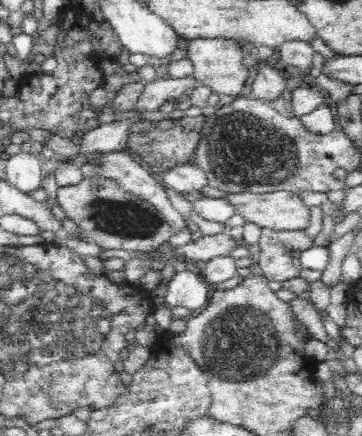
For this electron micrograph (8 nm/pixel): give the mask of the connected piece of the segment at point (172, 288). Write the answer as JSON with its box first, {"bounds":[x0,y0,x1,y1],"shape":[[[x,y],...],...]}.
{"bounds":[166,267,212,313],"shape":[[[193,267],[177,270],[167,284],[166,306],[184,306],[193,313],[208,306],[212,287],[207,284],[201,273]]]}

